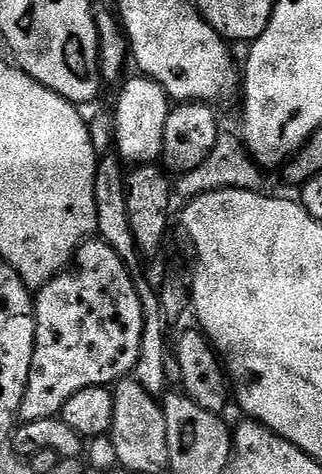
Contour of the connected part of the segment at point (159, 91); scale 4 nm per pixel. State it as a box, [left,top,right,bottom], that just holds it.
[114,77,172,164]

